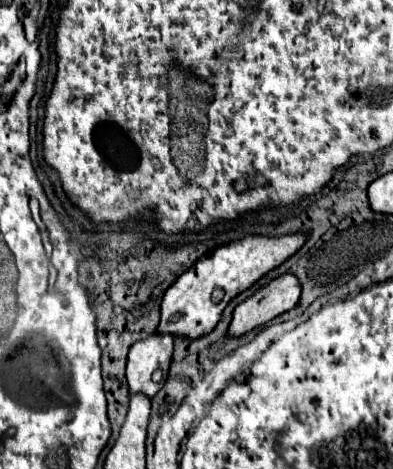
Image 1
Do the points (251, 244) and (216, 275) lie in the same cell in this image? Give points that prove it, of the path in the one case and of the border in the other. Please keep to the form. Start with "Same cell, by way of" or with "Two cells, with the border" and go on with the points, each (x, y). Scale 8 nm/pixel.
Same cell, by way of (223, 253), (217, 262)

